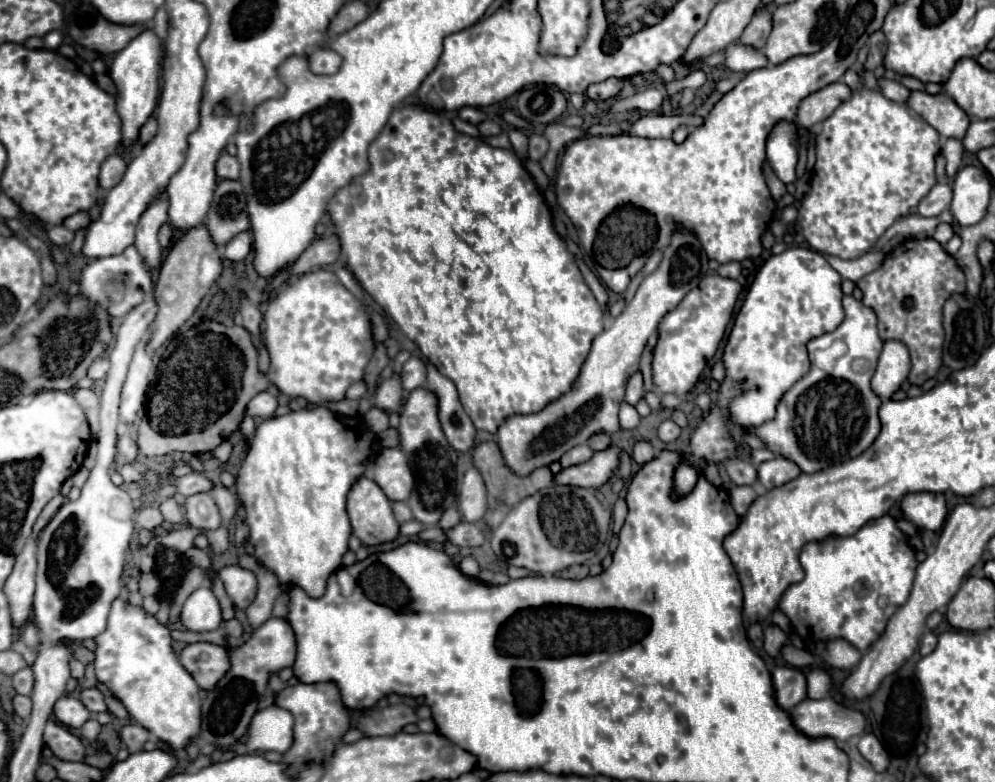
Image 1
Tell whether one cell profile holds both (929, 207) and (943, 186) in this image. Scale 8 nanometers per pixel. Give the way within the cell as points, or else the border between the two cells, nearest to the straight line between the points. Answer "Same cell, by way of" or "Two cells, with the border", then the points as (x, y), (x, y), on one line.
Same cell, by way of (945, 202)

